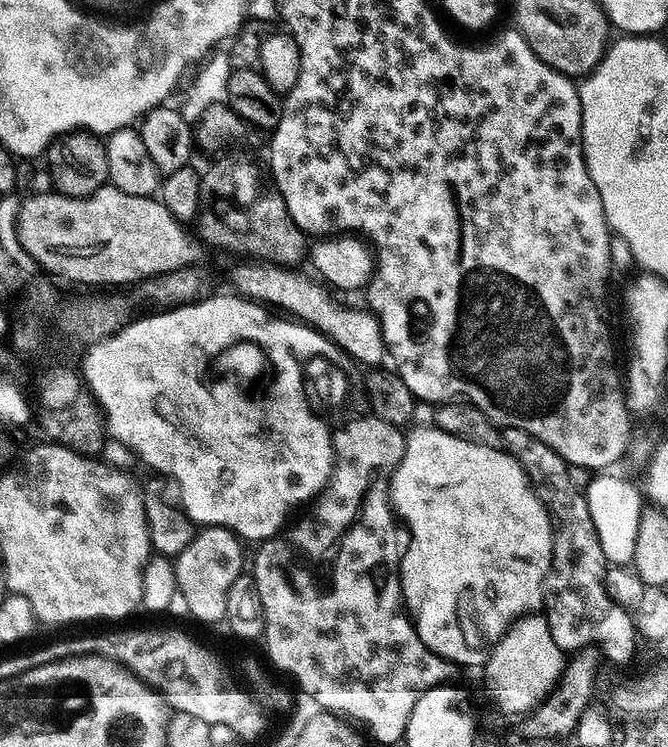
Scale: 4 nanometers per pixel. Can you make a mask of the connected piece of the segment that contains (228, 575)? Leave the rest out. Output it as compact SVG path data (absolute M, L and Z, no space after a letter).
M204 526L195 533L189 545L176 555L176 590L194 619L204 624L216 624L224 620L226 594L230 594L230 586L234 586L234 578L242 575L246 568L243 547L245 545L240 537L229 528Z

